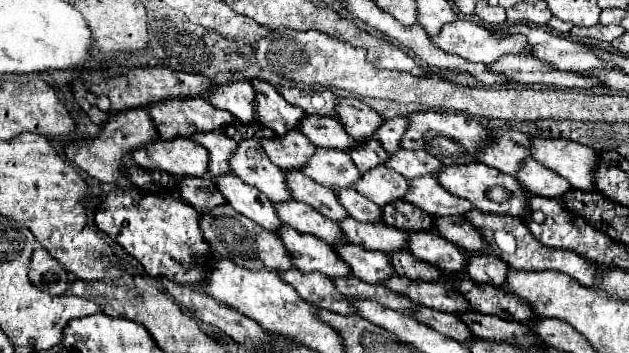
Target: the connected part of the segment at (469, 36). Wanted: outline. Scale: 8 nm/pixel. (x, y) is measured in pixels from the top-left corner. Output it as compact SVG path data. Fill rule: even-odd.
M457 19L451 25L445 25L443 33L439 33L439 37L433 39L433 43L447 53L455 53L467 61L485 63L485 65L497 63L503 55L531 55L531 45L527 43L525 35L513 35L513 33L499 35L493 29L487 29L483 25L475 25L473 21L467 21L467 19Z

